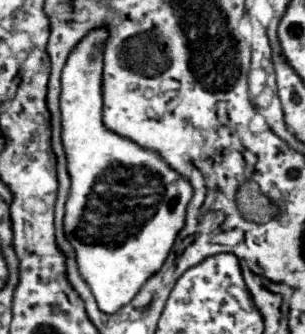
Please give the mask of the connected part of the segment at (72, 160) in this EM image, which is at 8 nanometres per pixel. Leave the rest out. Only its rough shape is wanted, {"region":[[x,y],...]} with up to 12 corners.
{"region":[[107,26],[61,74],[65,234],[107,314],[167,260],[193,188],[103,124]]}

